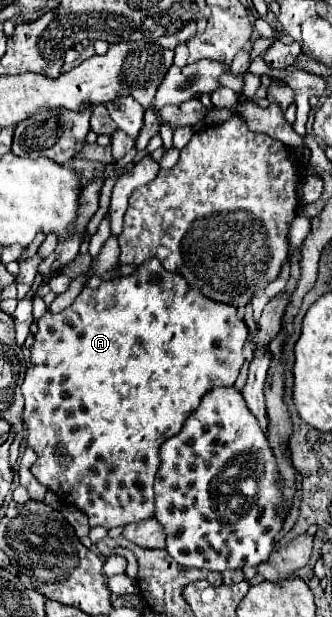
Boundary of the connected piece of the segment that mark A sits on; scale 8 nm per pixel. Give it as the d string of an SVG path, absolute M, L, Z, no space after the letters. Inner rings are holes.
M148 259L136 271L128 277L118 277L112 281L104 281L98 289L84 287L82 293L76 297L76 301L64 309L62 313L50 313L46 311L44 317L38 319L38 333L34 337L34 347L32 347L32 365L26 371L26 379L22 383L22 395L26 399L24 405L24 423L28 427L28 447L32 447L38 453L38 461L30 467L34 477L46 485L50 491L54 491L64 503L70 503L78 509L82 509L90 525L102 525L106 529L118 527L118 525L128 525L136 523L142 519L150 519L154 515L154 477L156 469L160 467L160 445L168 439L174 437L186 417L194 413L194 409L200 405L204 393L216 389L216 387L228 387L234 385L242 365L244 365L244 345L248 341L248 327L246 323L238 317L234 305L220 305L218 301L212 301L204 297L198 289L192 289L180 275L166 271L160 261Z

